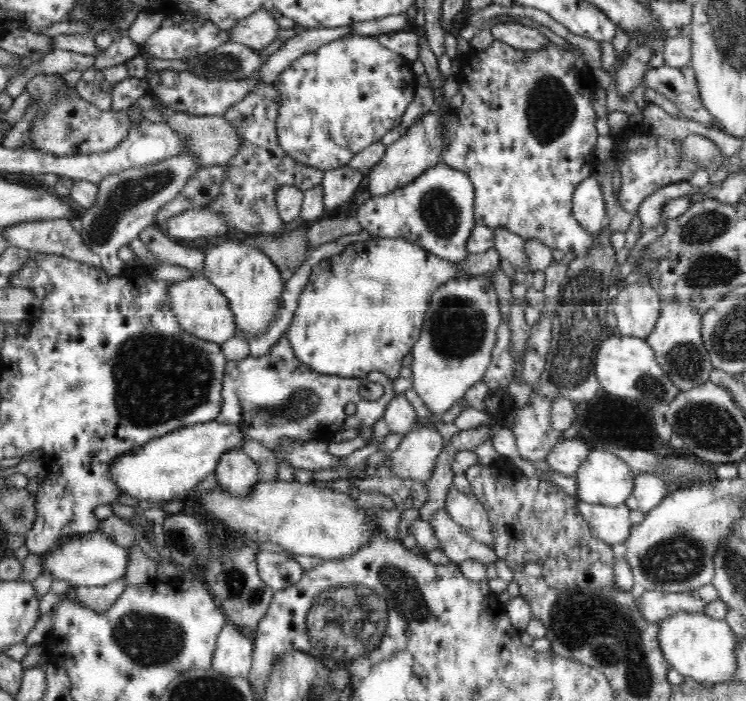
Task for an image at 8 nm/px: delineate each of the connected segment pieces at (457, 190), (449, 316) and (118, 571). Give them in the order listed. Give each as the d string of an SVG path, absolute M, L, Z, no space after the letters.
M441 162L422 173L416 181L384 197L371 196L351 212L369 235L407 240L452 265L460 266L461 270L468 261L468 243L477 224L474 194L473 182L466 173Z
M484 275L466 278L466 280L452 278L446 285L432 293L430 308L428 308L420 336L408 358L411 365L412 389L418 393L431 414L444 414L464 397L469 388L483 380L491 363L500 322L501 313L496 290Z
M100 530L67 540L60 548L46 550L42 557L42 572L51 574L53 580L67 580L72 587L104 586L126 574L130 555L128 549L104 535Z

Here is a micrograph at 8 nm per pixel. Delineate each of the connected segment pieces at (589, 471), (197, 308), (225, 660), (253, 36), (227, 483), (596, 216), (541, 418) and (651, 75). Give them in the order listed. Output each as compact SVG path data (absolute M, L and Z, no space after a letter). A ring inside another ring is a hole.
M604 449L591 450L588 460L584 462L576 477L576 497L590 504L604 506L624 505L633 496L636 489L637 473L633 467L618 455L610 454Z
M195 276L178 281L178 286L174 286L174 290L169 291L170 302L174 302L174 310L178 310L178 323L182 322L181 327L186 332L219 345L238 332L234 314L225 294L222 294L222 291L216 286L213 286L210 280Z
M226 622L217 638L212 668L226 676L248 678L253 662L254 639Z
M258 10L252 16L238 21L236 28L226 30L230 42L238 42L260 51L278 39L280 30L277 18L267 10Z
M234 449L220 458L215 470L217 486L232 496L248 496L261 475L250 456L242 449Z
M592 175L582 181L573 194L572 212L586 233L598 235L607 218L604 197L596 178Z
M529 396L528 404L514 414L512 432L516 436L518 452L524 460L534 463L547 460L558 444L564 440L562 431L554 431L552 398ZM534 404L534 408L530 408Z
M668 65L649 68L644 85L668 98L679 108L683 118L696 120L708 127L715 126L714 117L703 107L695 70L689 65L674 68Z

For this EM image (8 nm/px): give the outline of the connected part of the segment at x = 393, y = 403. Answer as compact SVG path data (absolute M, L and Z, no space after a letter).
M404 392L390 400L383 417L392 434L404 436L417 430L416 420L419 416Z

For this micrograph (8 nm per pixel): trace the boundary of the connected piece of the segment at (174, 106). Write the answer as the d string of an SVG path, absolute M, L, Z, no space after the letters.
M170 69L147 76L149 90L165 106L176 112L191 114L192 116L222 116L230 106L240 102L244 96L248 96L252 90L260 84L256 79L247 78L244 80L211 80L199 77L188 71L174 71Z

